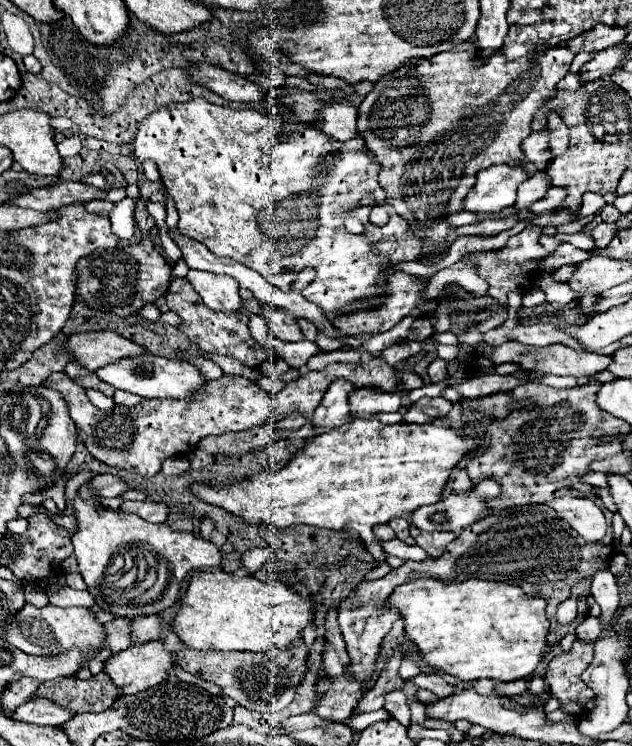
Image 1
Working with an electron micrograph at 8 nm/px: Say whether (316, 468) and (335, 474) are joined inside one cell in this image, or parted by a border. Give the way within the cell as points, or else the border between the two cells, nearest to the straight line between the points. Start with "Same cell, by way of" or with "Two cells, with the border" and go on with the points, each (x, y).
Same cell, by way of (326, 464)

